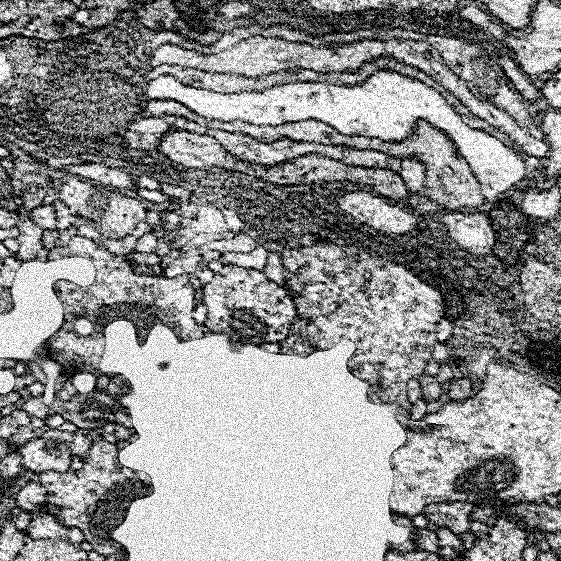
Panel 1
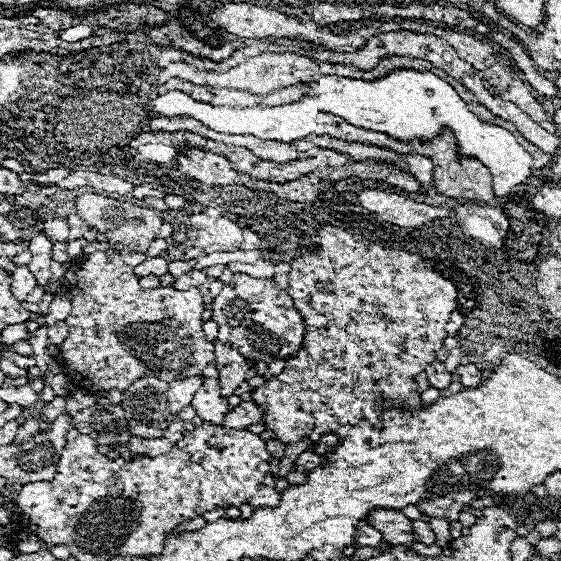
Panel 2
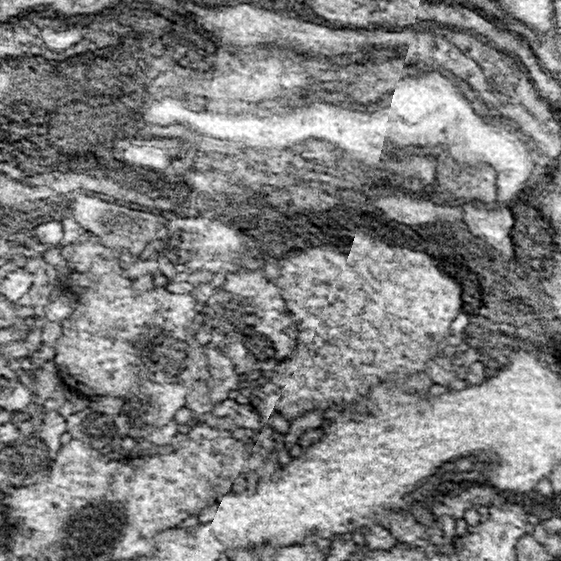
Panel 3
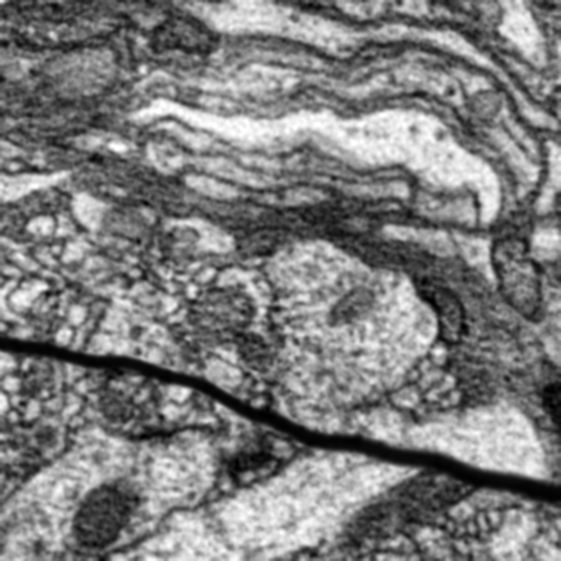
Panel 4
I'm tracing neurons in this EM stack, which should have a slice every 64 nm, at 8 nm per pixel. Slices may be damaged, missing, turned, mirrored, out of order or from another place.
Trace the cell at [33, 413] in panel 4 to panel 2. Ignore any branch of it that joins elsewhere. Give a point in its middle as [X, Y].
[4, 437]

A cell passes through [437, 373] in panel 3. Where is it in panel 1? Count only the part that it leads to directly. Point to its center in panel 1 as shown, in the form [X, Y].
[432, 389]

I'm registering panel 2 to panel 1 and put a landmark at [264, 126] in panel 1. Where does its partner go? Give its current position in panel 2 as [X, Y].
[276, 137]

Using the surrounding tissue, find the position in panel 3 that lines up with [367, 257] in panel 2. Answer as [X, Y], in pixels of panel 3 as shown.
[372, 255]

